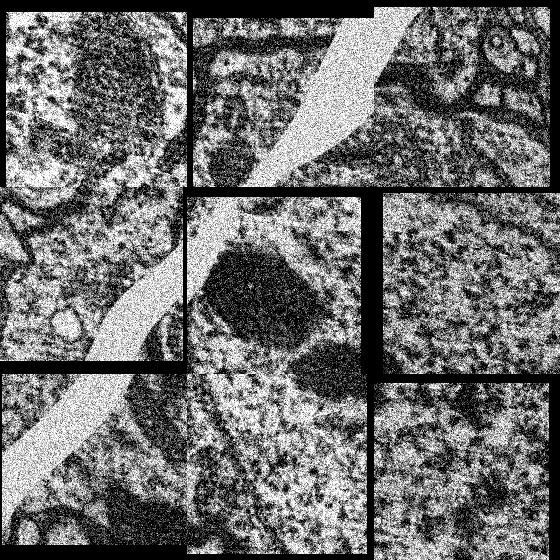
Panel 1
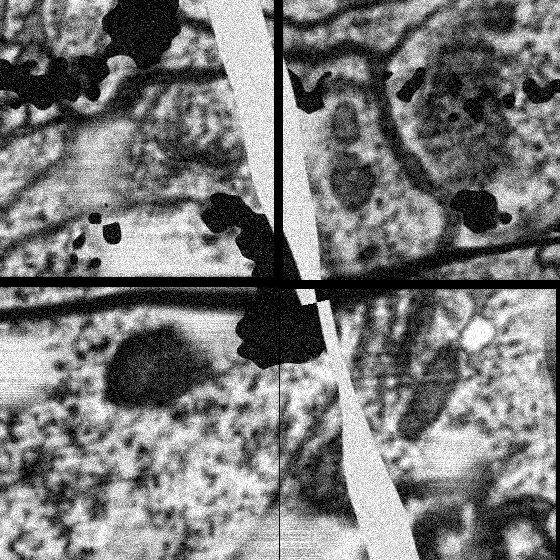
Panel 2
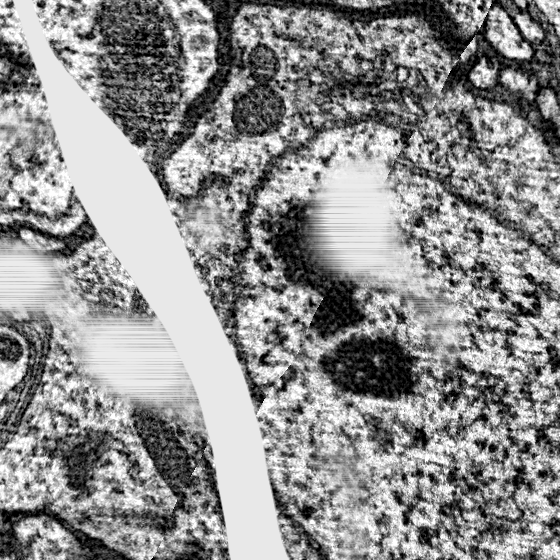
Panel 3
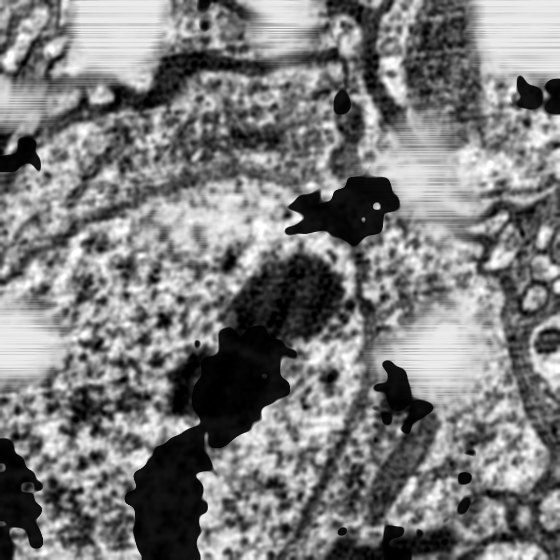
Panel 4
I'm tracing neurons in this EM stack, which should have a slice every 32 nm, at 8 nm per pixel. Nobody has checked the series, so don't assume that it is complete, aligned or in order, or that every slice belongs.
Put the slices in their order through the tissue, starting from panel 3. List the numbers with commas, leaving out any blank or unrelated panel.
3, 4, 1, 2

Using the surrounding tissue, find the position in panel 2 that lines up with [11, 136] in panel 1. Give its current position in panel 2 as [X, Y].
[532, 160]

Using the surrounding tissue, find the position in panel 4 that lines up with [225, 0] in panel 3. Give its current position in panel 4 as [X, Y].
[369, 6]

